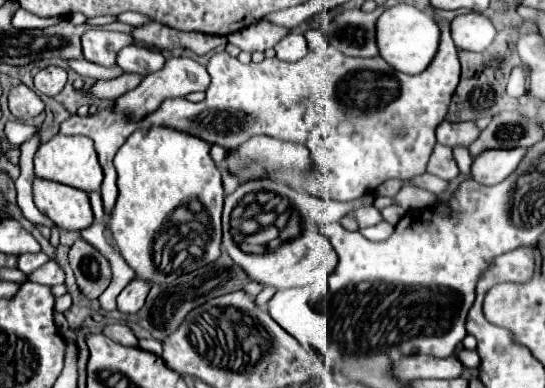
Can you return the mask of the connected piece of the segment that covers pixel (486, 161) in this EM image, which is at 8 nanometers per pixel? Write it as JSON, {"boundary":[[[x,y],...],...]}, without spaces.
{"boundary":[[[513,148],[513,150],[485,150],[481,152],[471,166],[473,180],[493,186],[505,180],[509,174],[515,172],[517,164],[521,164],[525,156],[525,148]]]}

